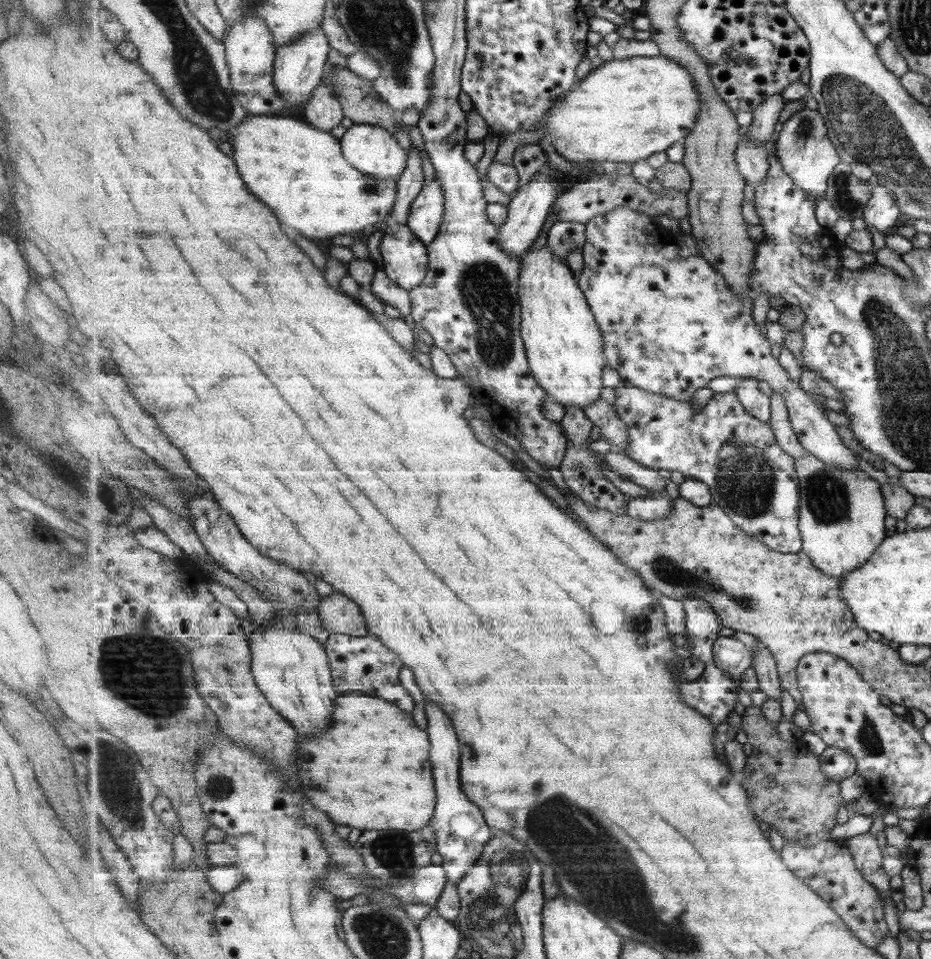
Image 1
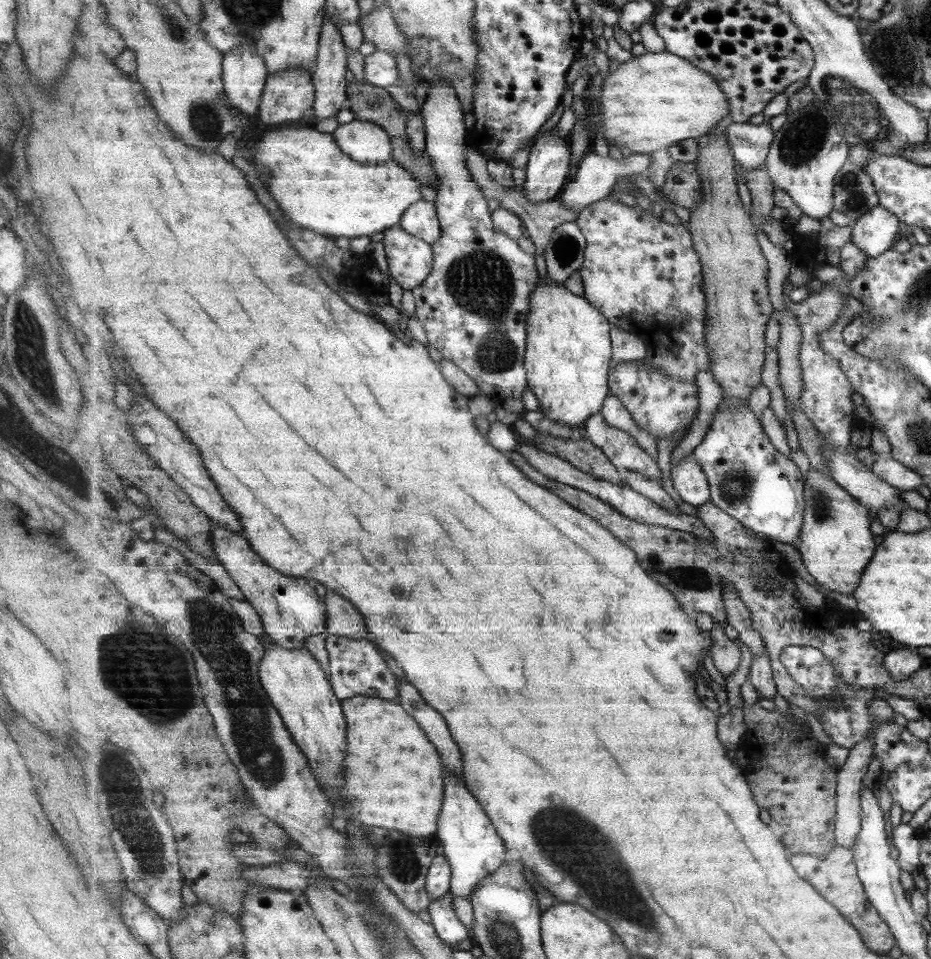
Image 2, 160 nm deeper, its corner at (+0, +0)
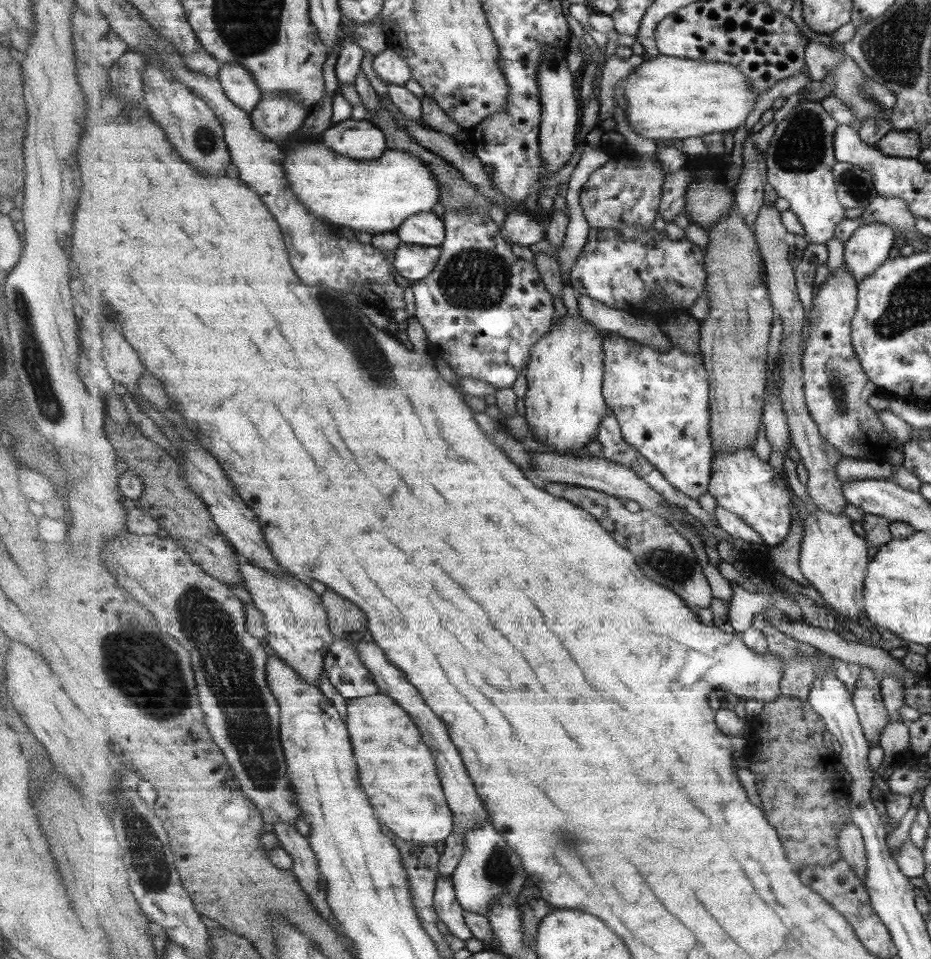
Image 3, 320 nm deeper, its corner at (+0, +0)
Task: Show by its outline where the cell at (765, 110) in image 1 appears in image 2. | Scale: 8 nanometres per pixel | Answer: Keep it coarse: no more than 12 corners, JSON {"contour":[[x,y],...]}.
{"contour":[[729,122],[724,130],[743,170],[766,168],[775,126]]}

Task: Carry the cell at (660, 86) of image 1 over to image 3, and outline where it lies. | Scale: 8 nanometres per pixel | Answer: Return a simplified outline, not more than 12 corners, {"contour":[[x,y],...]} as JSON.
{"contour":[[659,54],[625,116],[659,145],[728,132],[759,100],[731,63]]}

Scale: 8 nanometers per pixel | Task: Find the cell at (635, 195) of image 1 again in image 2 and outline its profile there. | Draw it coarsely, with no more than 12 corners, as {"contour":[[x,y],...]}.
{"contour":[[473,146],[465,160],[486,199],[524,222],[545,257],[558,226],[578,219],[559,198],[535,204],[523,190],[495,182]]}

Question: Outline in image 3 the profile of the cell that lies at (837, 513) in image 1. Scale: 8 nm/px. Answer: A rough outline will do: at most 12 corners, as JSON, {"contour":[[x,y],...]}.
{"contour":[[805,520],[802,573],[849,622],[865,612],[870,563],[853,521]]}

